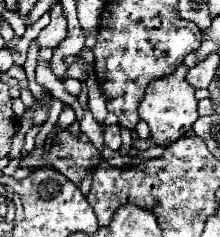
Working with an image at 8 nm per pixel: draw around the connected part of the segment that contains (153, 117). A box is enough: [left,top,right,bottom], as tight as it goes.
[139,75,199,145]

